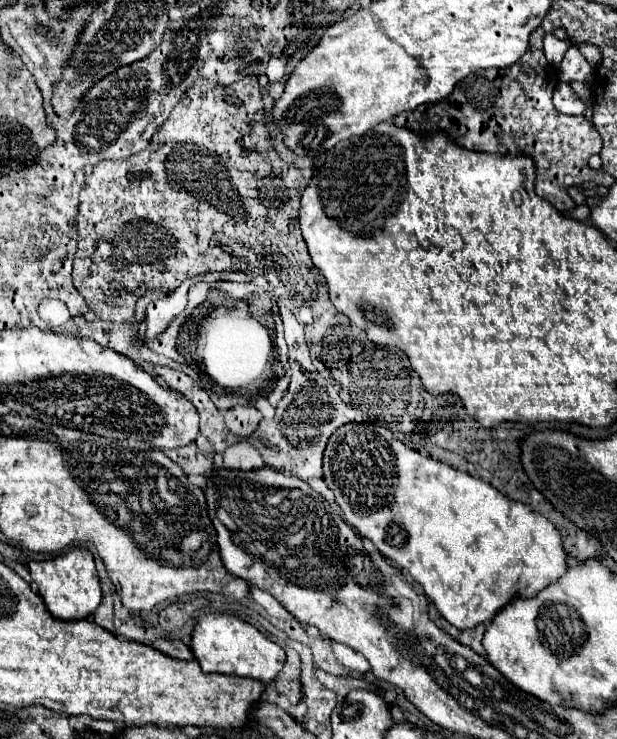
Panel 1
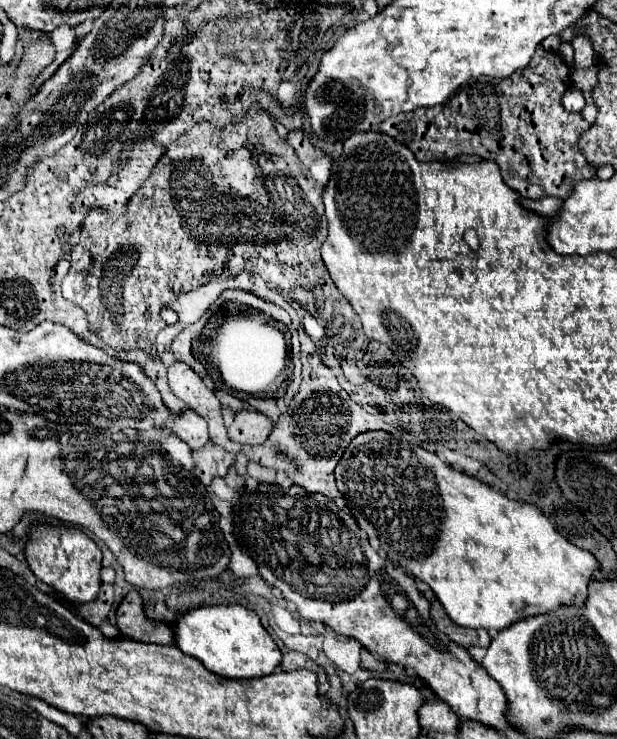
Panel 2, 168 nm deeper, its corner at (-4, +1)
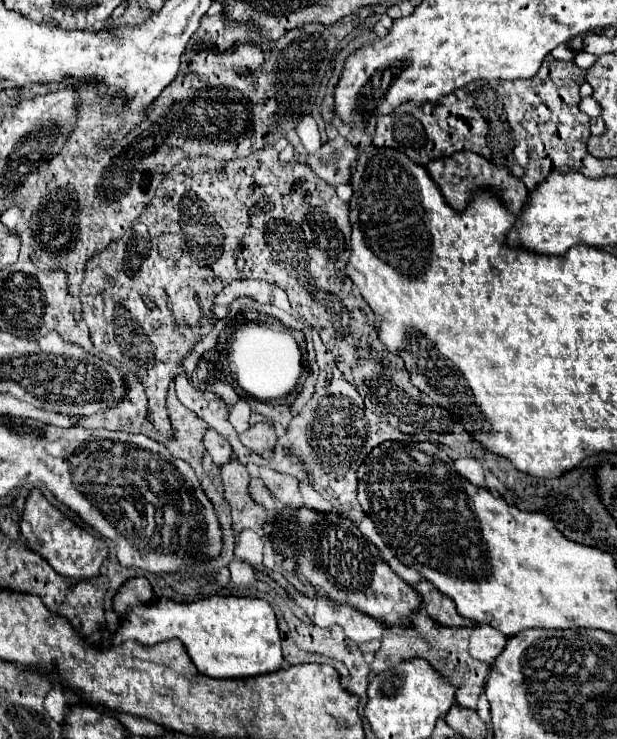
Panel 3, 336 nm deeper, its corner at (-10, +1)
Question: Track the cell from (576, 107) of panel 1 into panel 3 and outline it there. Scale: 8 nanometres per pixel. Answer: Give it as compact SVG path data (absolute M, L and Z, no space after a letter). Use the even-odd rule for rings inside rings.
M582 97L582 99L580 99L580 109L582 109L582 113L586 113L588 117L598 117L598 115L600 115L600 105L598 105L592 97Z

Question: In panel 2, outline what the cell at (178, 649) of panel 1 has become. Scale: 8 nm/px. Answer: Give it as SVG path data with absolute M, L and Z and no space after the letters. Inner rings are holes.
M130 591L116 611L116 625L124 637L144 641L144 643L160 643L174 645L174 633L166 623L152 621L144 613L144 601L140 593Z

